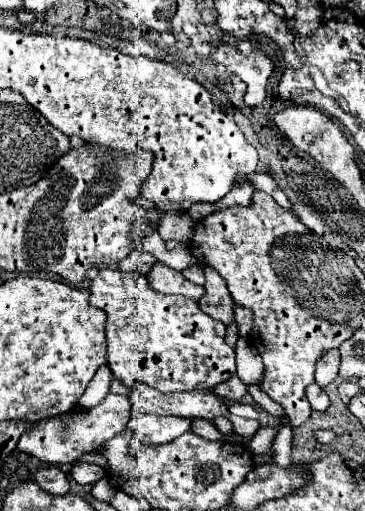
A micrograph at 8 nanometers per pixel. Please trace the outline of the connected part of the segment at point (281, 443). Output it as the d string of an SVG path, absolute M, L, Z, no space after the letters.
M289 419L283 421L283 427L279 429L279 435L273 441L273 465L281 467L281 469L291 469L293 461L291 461L291 439L293 439L293 431L289 425Z

